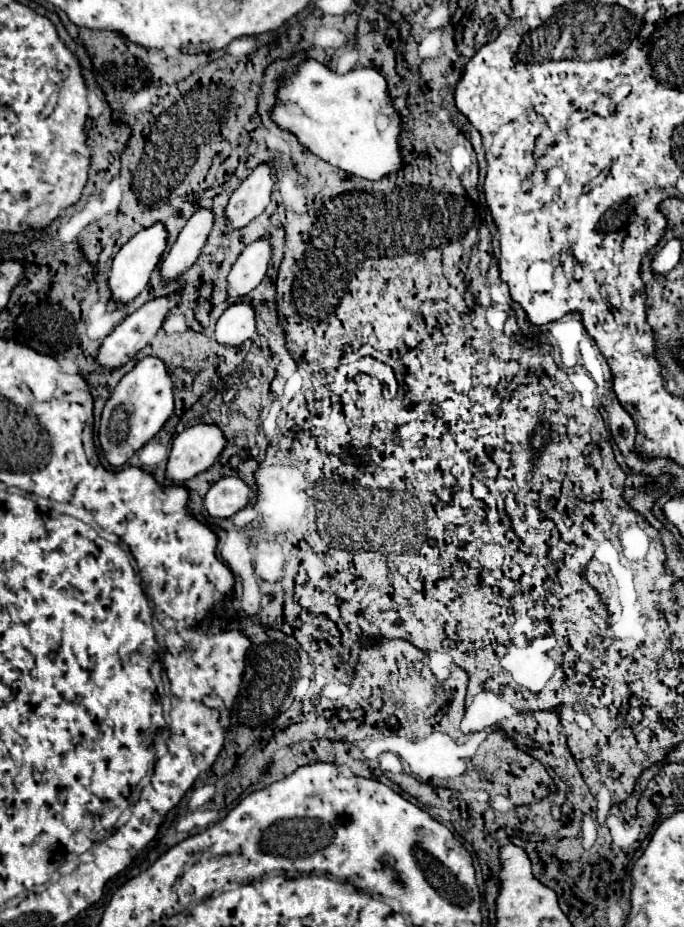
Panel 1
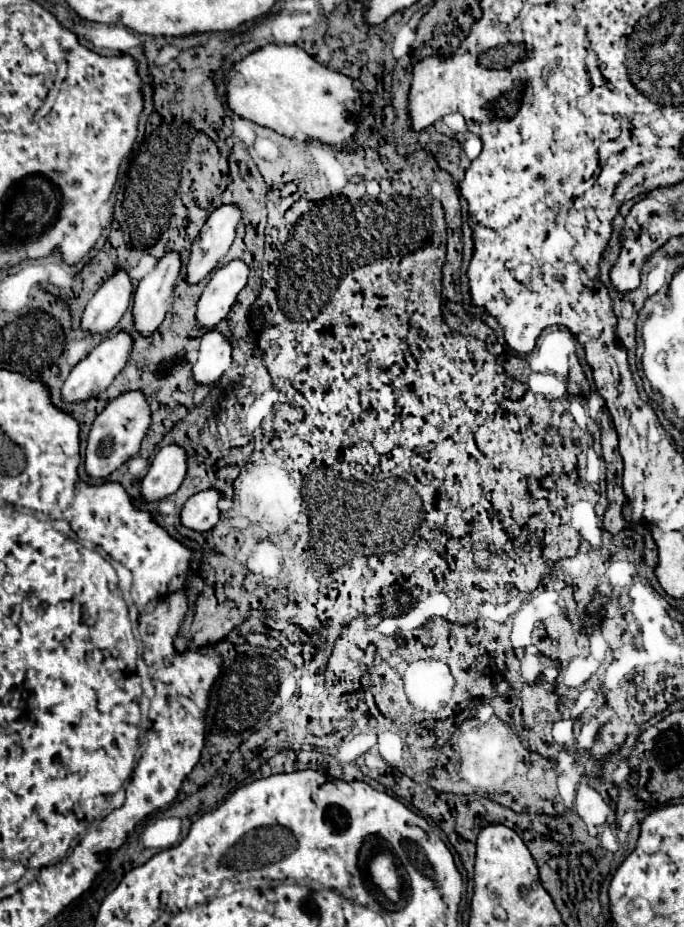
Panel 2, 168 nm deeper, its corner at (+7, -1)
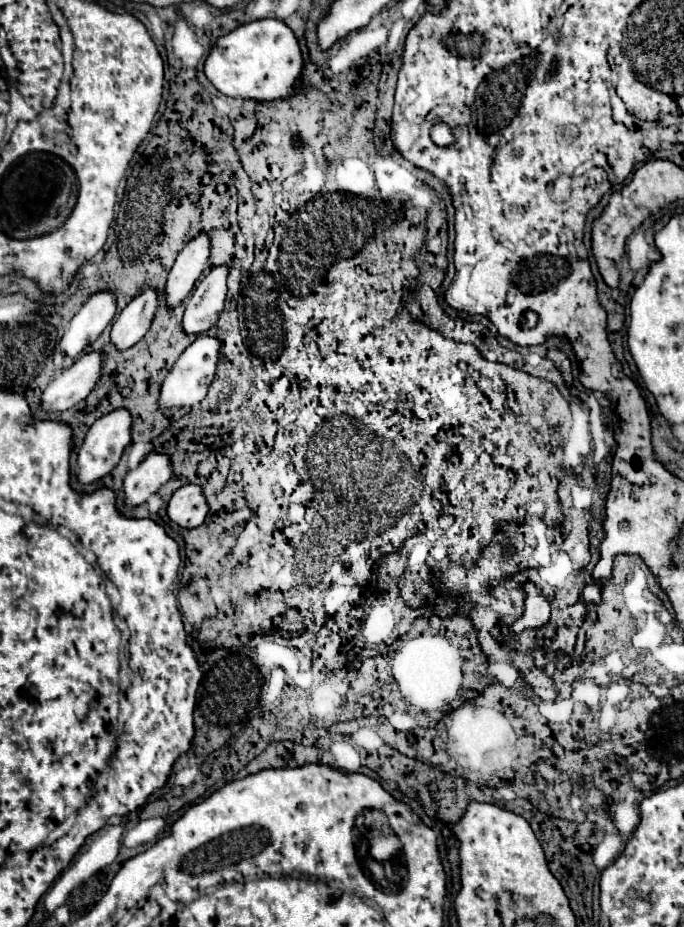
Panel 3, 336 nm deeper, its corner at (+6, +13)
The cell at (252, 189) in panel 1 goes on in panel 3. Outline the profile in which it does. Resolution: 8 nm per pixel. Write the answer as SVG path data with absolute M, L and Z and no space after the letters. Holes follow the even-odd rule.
M204 233L192 239L182 249L174 267L170 269L170 275L164 287L168 311L176 309L190 295L200 273L204 271L204 267L208 267L208 257L210 257L210 237Z

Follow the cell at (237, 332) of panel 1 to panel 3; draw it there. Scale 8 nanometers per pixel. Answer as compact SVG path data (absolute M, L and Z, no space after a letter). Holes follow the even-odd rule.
M198 335L196 341L186 347L186 351L176 359L172 369L168 371L168 375L160 387L158 407L160 409L182 409L182 407L198 405L206 397L206 391L214 379L218 353L220 353L220 343L214 337Z

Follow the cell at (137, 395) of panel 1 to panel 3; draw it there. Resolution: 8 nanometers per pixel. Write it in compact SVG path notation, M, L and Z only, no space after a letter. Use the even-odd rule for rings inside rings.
M116 409L104 417L100 417L86 433L84 443L78 451L78 463L76 463L76 477L78 483L90 485L100 481L104 475L108 475L120 461L124 447L130 443L130 413L126 409Z

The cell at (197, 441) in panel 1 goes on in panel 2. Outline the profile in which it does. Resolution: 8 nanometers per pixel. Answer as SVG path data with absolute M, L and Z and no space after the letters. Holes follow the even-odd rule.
M171 443L161 447L149 467L149 473L141 483L141 495L147 501L157 501L173 495L185 479L187 467L189 457L181 445Z

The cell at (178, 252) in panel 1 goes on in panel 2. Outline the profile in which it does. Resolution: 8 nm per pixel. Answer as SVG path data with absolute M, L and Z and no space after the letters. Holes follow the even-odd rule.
M167 251L155 269L145 275L135 291L135 327L151 335L163 323L167 313L167 299L173 295L181 271L181 255L177 251Z

